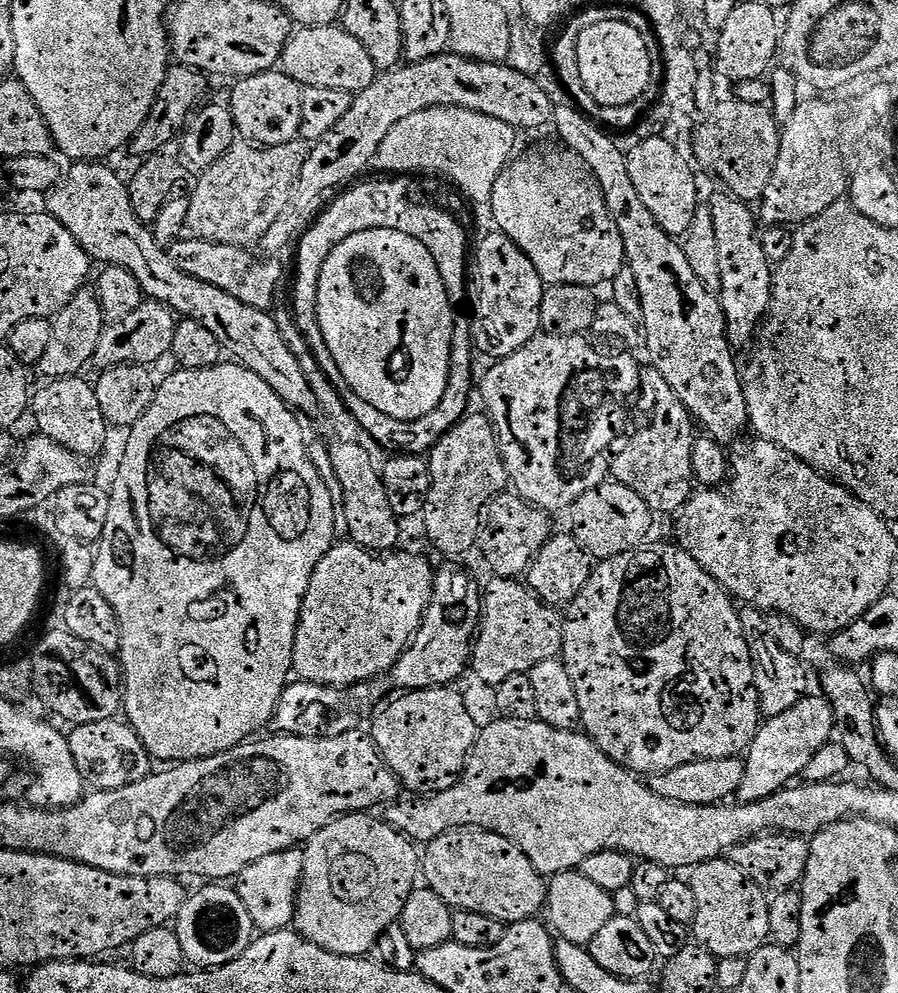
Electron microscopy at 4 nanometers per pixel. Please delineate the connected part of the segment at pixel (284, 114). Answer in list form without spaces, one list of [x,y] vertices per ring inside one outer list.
[[[283,70],[246,76],[235,81],[230,107],[241,141],[269,148],[297,139],[302,126],[302,94],[304,89]]]

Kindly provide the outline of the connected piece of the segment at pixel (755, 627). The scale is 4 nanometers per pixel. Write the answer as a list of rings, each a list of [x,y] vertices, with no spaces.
[[[748,606],[740,612],[742,630],[752,655],[752,664],[756,668],[754,678],[760,699],[760,715],[764,718],[786,714],[786,710],[790,710],[795,703],[808,696],[810,692],[807,670],[799,664],[801,661],[797,657],[791,656],[786,650],[782,650],[781,646],[778,646],[778,642],[770,634],[767,620],[768,616],[759,608]]]

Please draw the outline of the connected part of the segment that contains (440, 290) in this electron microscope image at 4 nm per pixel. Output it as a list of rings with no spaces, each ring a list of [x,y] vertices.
[[[379,228],[378,230],[362,230],[362,234],[350,234],[346,242],[338,242],[338,246],[330,250],[330,258],[326,258],[320,271],[316,313],[318,314],[318,326],[322,326],[322,338],[326,338],[326,346],[330,346],[330,354],[334,362],[338,362],[338,370],[342,370],[342,378],[346,378],[346,382],[350,382],[350,390],[354,390],[358,398],[370,402],[374,410],[382,410],[382,414],[390,414],[390,418],[413,420],[430,414],[430,410],[434,410],[434,406],[442,402],[442,394],[446,394],[450,374],[454,306],[448,301],[448,292],[444,288],[442,278],[438,274],[438,266],[430,250],[426,250],[426,246],[418,242],[418,238],[410,238],[410,234],[402,234],[393,228]]]

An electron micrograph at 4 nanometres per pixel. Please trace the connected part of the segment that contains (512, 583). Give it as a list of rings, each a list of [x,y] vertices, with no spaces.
[[[516,578],[489,579],[482,592],[480,627],[472,645],[471,671],[484,684],[495,686],[511,676],[523,676],[538,662],[557,659],[564,646],[564,621],[553,605],[545,604],[527,583]]]

